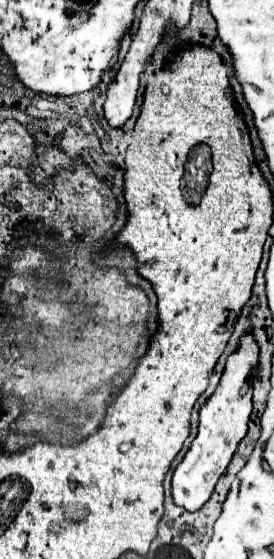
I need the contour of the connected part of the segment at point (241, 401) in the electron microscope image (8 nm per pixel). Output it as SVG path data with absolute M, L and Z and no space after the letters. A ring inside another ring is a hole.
M246 334L240 340L240 348L228 358L226 370L222 374L222 380L216 392L212 394L212 398L208 398L208 402L200 410L200 424L198 424L196 440L192 442L184 460L176 466L172 474L172 500L176 506L188 512L200 510L210 500L218 478L224 474L240 440L246 436L248 420L252 412L250 378L256 372L256 362L258 362L258 344L254 342L250 334Z

